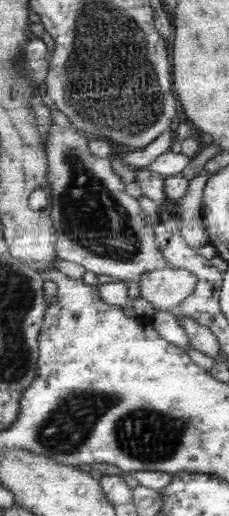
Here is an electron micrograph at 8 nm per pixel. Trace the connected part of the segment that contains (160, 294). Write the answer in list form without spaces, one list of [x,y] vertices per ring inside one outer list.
[[[167,266],[149,270],[141,276],[141,296],[153,304],[156,311],[174,311],[195,292],[199,278],[191,271]]]

